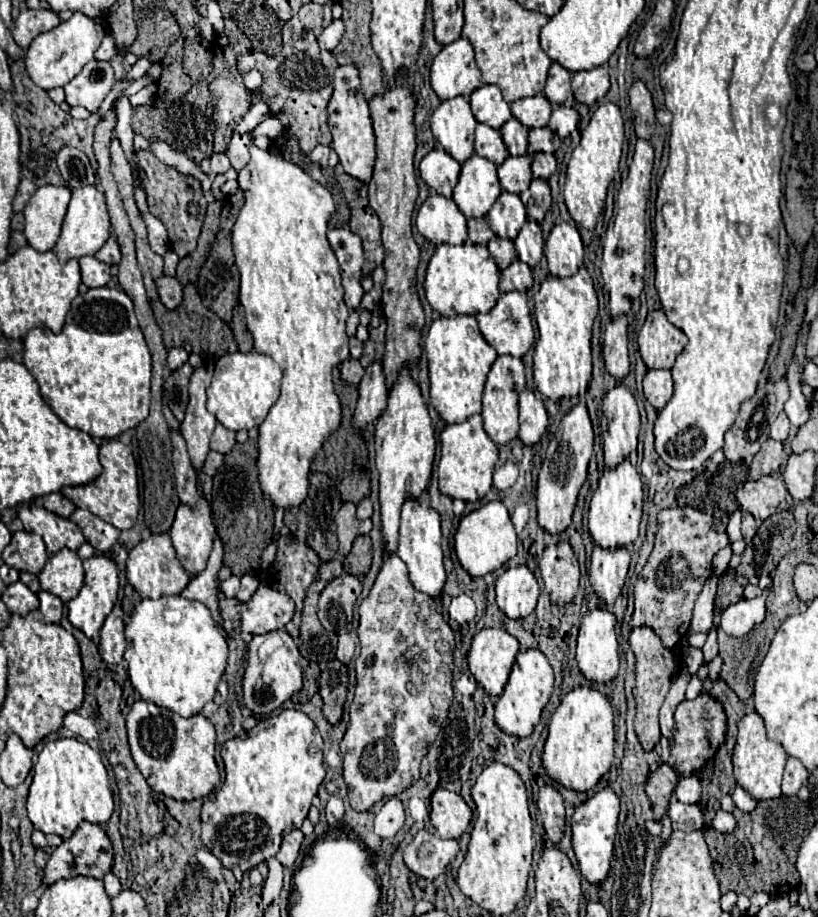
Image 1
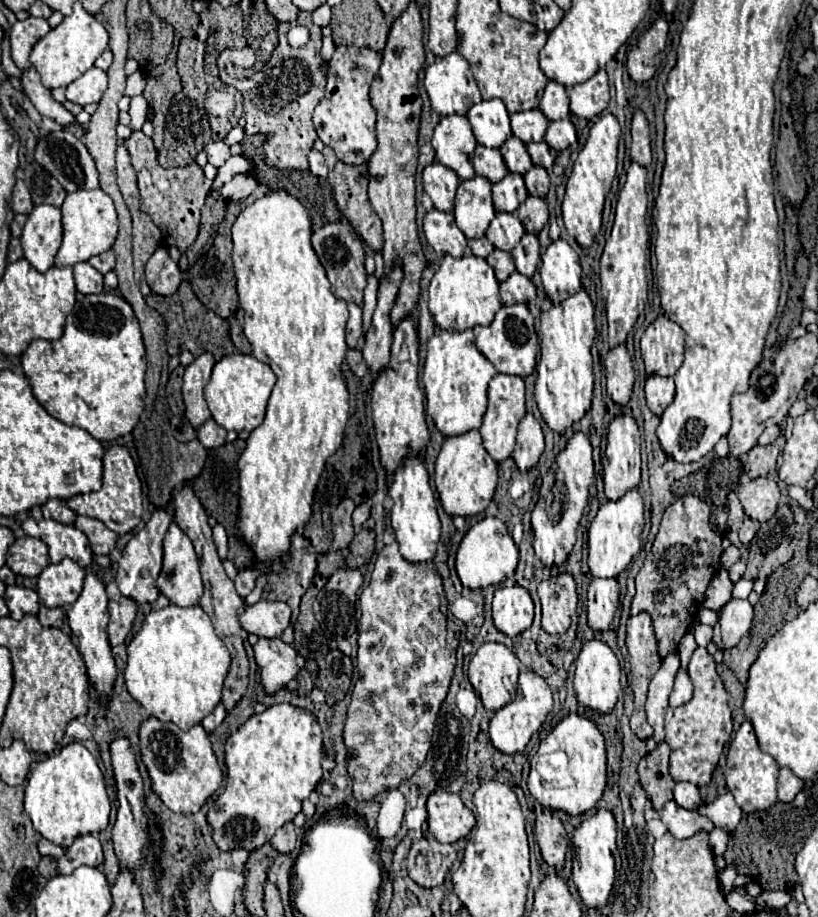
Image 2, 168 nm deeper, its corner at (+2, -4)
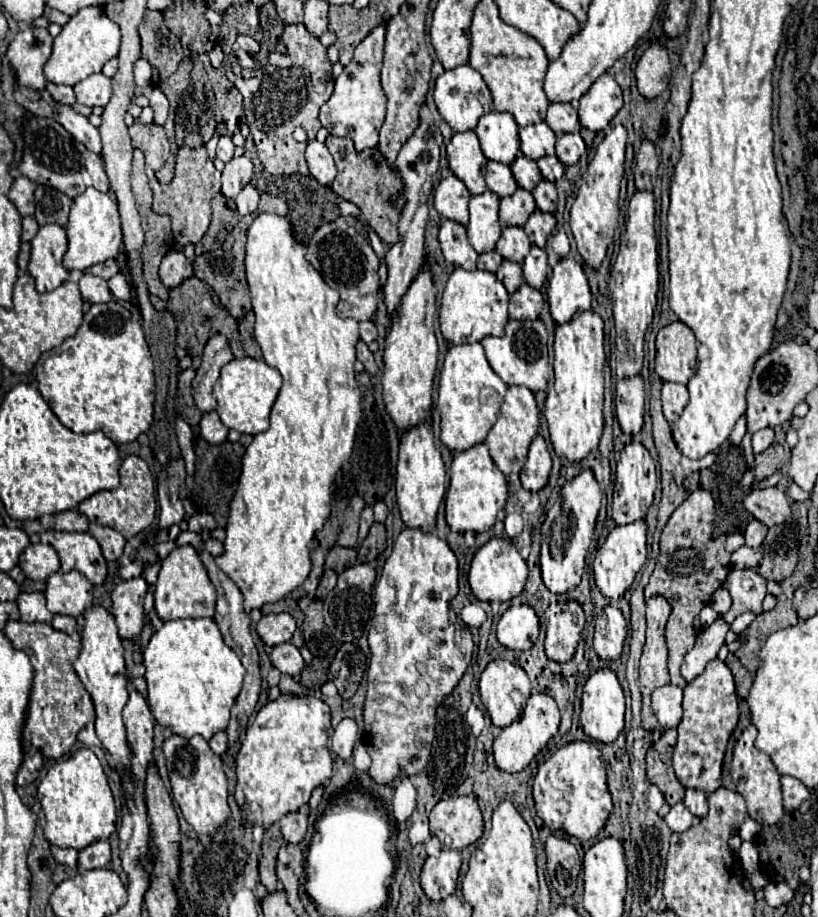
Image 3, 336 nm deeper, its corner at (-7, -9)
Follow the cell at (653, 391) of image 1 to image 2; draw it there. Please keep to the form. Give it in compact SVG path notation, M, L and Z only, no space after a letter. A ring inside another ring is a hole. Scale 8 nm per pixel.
M649 376L645 384L645 396L647 396L647 406L653 414L661 416L663 410L673 402L675 398L675 384L673 378L663 378L663 376Z

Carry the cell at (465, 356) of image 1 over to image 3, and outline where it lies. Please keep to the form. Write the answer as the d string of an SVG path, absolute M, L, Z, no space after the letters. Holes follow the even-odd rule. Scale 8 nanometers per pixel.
M464 343L448 349L438 381L438 409L442 415L442 443L450 451L464 451L486 441L488 431L496 423L506 383L488 365L480 343Z

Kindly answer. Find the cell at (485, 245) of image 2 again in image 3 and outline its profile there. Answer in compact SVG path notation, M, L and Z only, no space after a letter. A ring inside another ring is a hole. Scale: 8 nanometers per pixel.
M496 251L482 253L482 255L478 257L478 267L480 267L480 269L486 269L486 271L492 271L492 273L498 269L500 263L502 263L502 257L500 257Z

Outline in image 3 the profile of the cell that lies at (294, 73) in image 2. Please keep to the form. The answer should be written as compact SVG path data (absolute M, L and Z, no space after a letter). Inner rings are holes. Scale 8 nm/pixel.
M302 23L286 25L282 43L286 51L270 53L268 63L264 65L258 59L260 45L252 37L240 35L232 47L232 53L224 61L224 69L230 83L234 83L234 87L244 97L246 123L252 131L256 151L264 169L270 175L310 175L304 151L306 143L310 139L316 139L316 133L322 127L318 121L318 109L330 99L334 89L332 63L326 57L326 47L316 35L310 35ZM294 127L304 127L308 133L308 141L298 143L292 137Z

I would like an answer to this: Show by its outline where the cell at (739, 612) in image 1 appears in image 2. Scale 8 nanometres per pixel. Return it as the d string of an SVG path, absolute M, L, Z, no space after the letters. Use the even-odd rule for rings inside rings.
M731 600L727 606L723 606L723 614L721 614L723 648L714 654L717 664L722 662L725 650L735 646L739 642L739 638L743 634L747 634L751 620L753 620L753 606L747 600Z

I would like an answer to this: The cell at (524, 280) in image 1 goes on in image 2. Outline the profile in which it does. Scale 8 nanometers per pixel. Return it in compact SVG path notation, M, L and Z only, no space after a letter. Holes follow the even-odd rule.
M513 272L505 282L501 282L501 302L505 306L527 304L531 300L535 300L535 286L523 274Z

